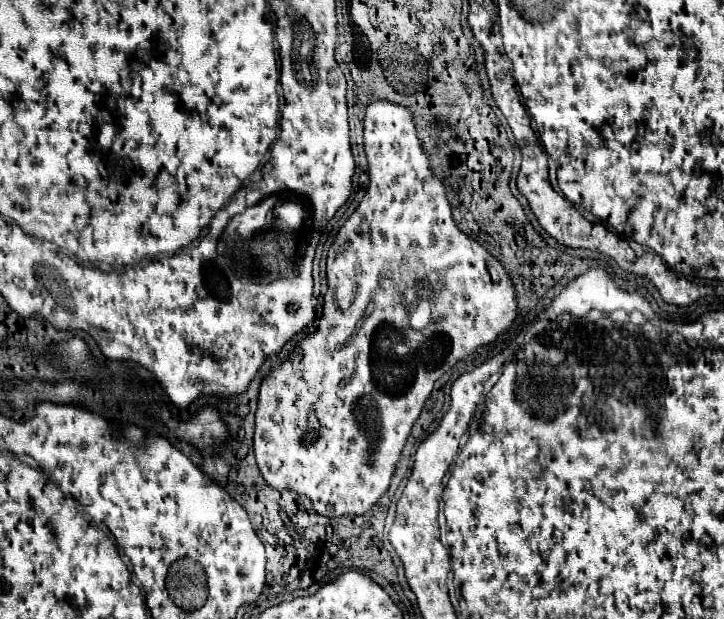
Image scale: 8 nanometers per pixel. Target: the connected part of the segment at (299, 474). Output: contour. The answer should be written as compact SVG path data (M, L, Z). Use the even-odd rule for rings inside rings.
M371 99L363 125L369 187L327 253L329 287L319 327L303 341L301 355L295 355L295 359L289 355L279 365L273 363L261 383L255 415L253 449L263 479L277 491L307 495L313 511L323 517L355 517L375 507L391 485L395 465L413 423L433 391L433 383L457 361L495 341L509 329L519 311L507 269L455 225L447 189L443 179L431 169L431 159L417 137L411 109L387 99ZM419 281L435 283L435 303L431 305L433 323L429 329L415 331L409 325L409 311L415 307L413 299L431 297L429 285L419 289Z

